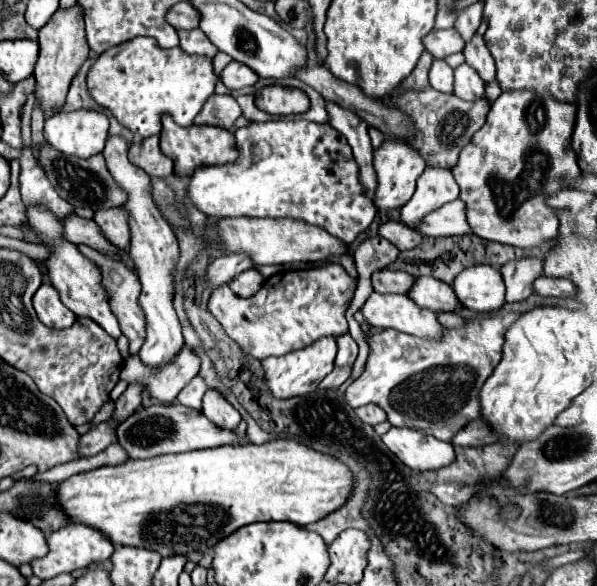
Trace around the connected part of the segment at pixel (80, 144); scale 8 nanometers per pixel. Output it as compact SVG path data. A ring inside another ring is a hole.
M90 110L58 112L46 120L44 138L58 152L90 158L104 150L108 138L108 118Z

